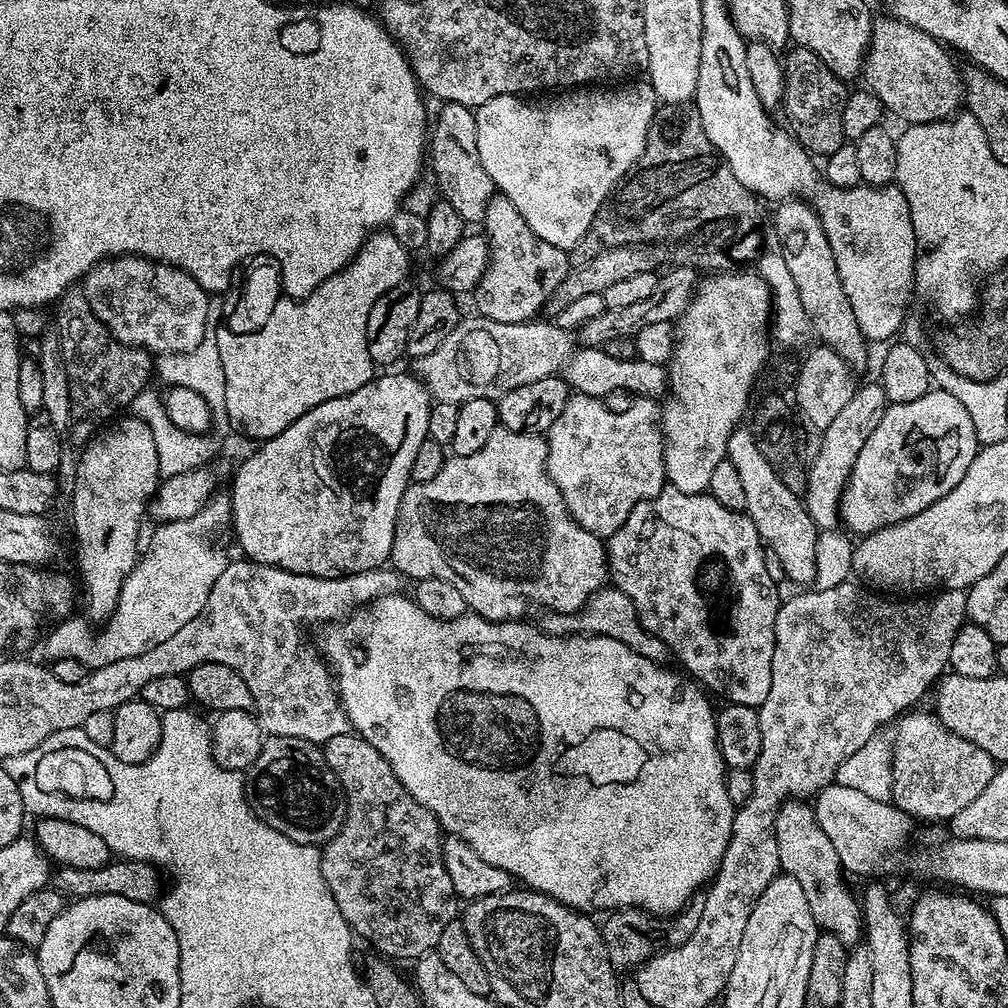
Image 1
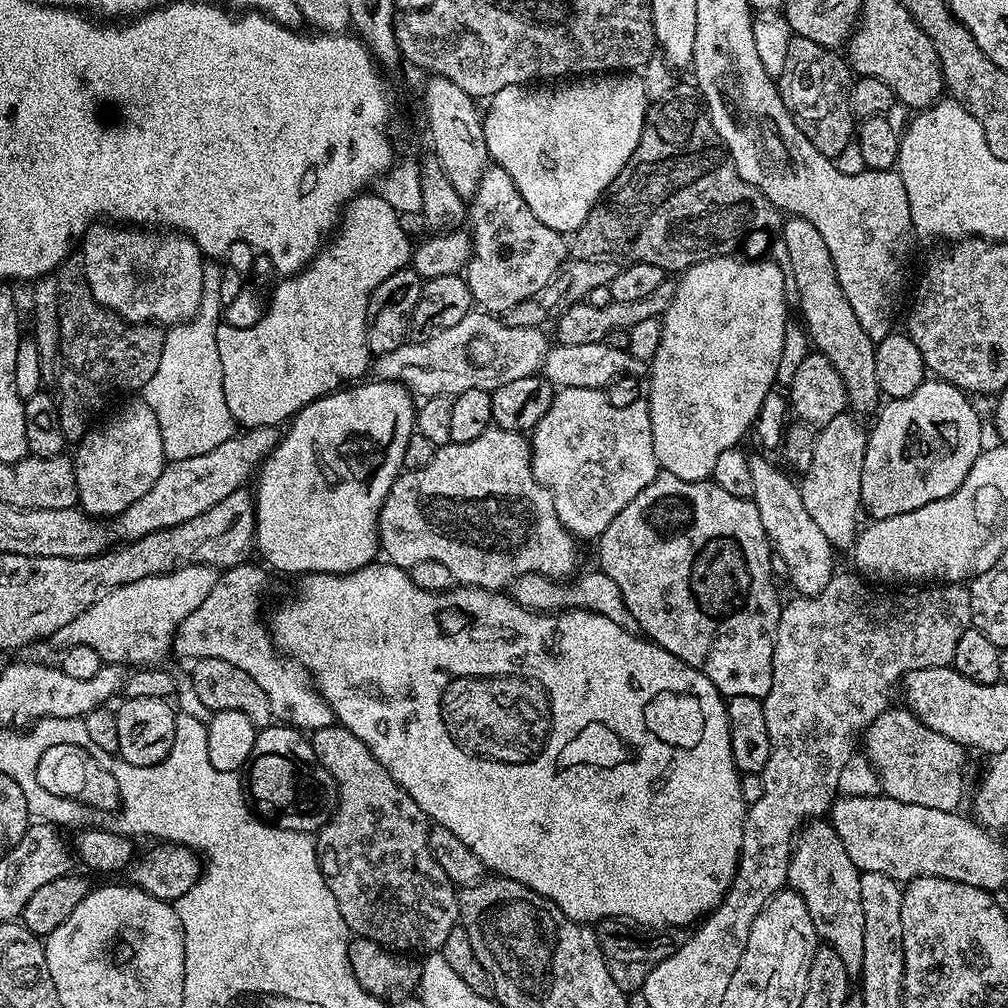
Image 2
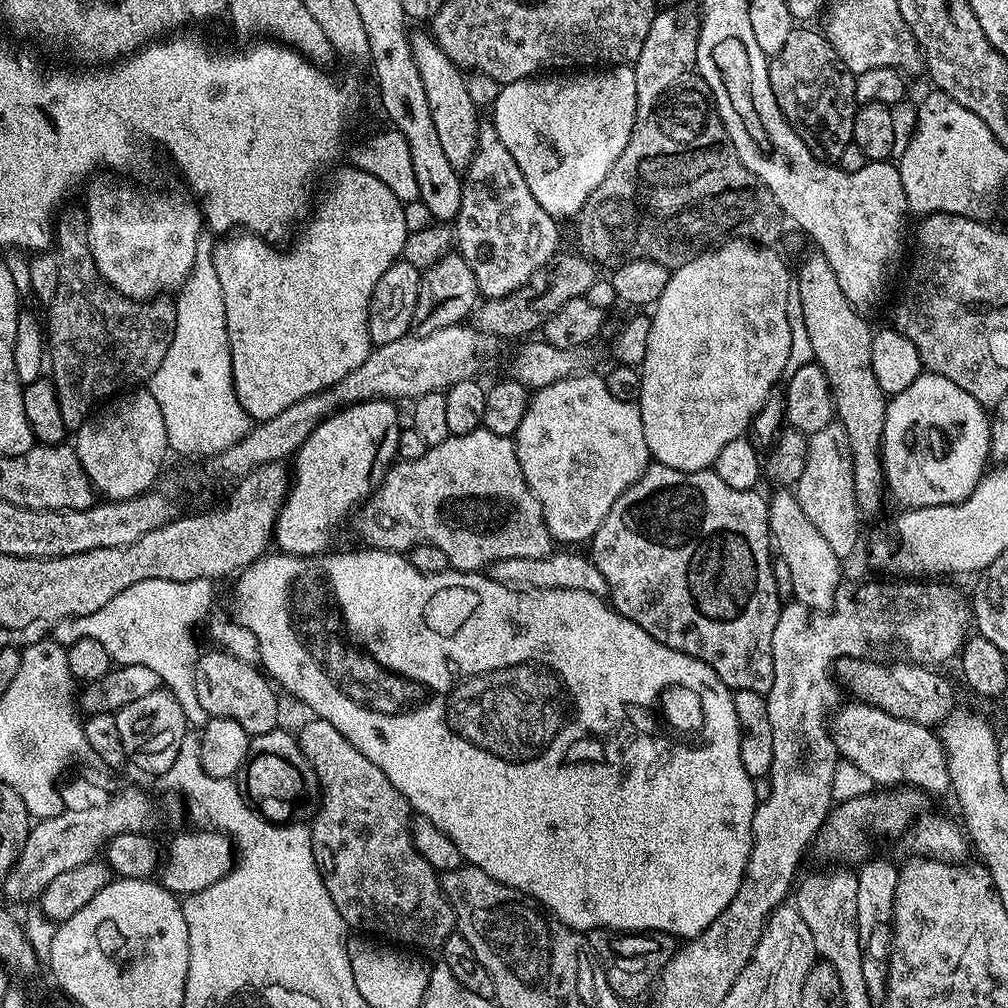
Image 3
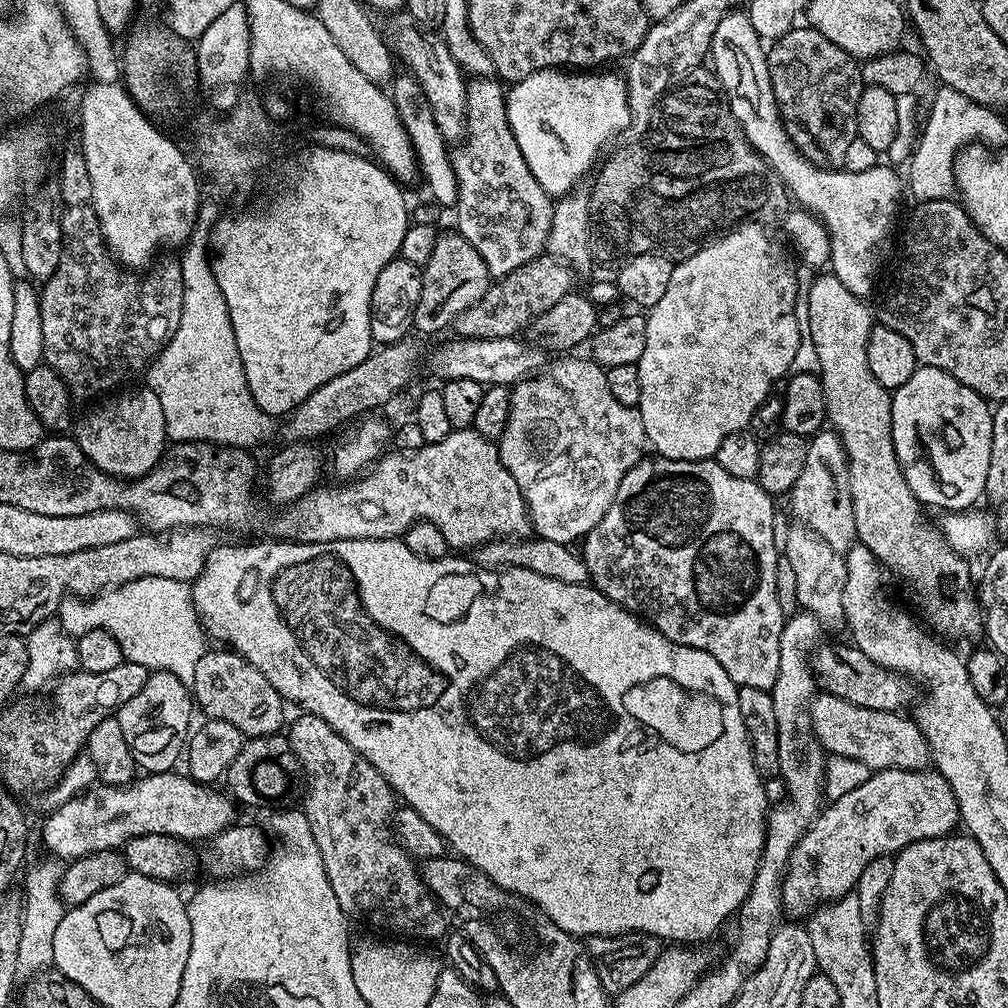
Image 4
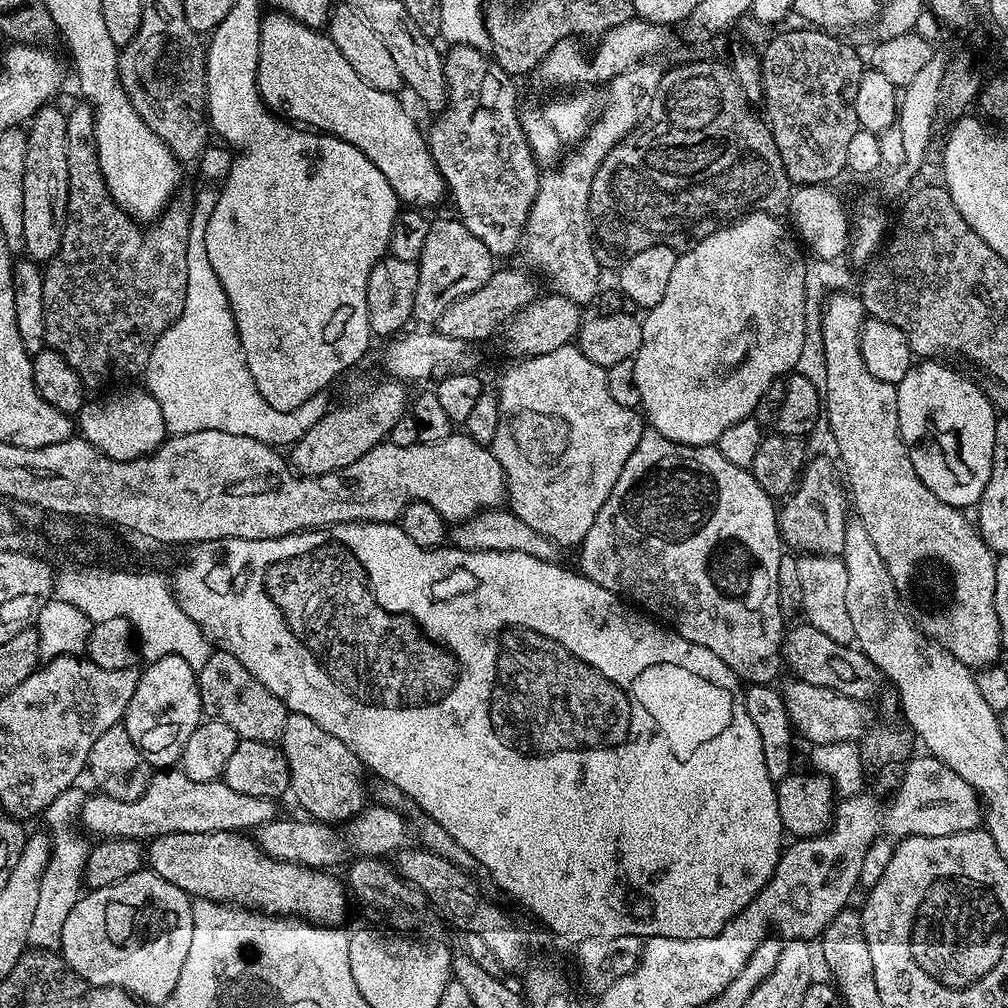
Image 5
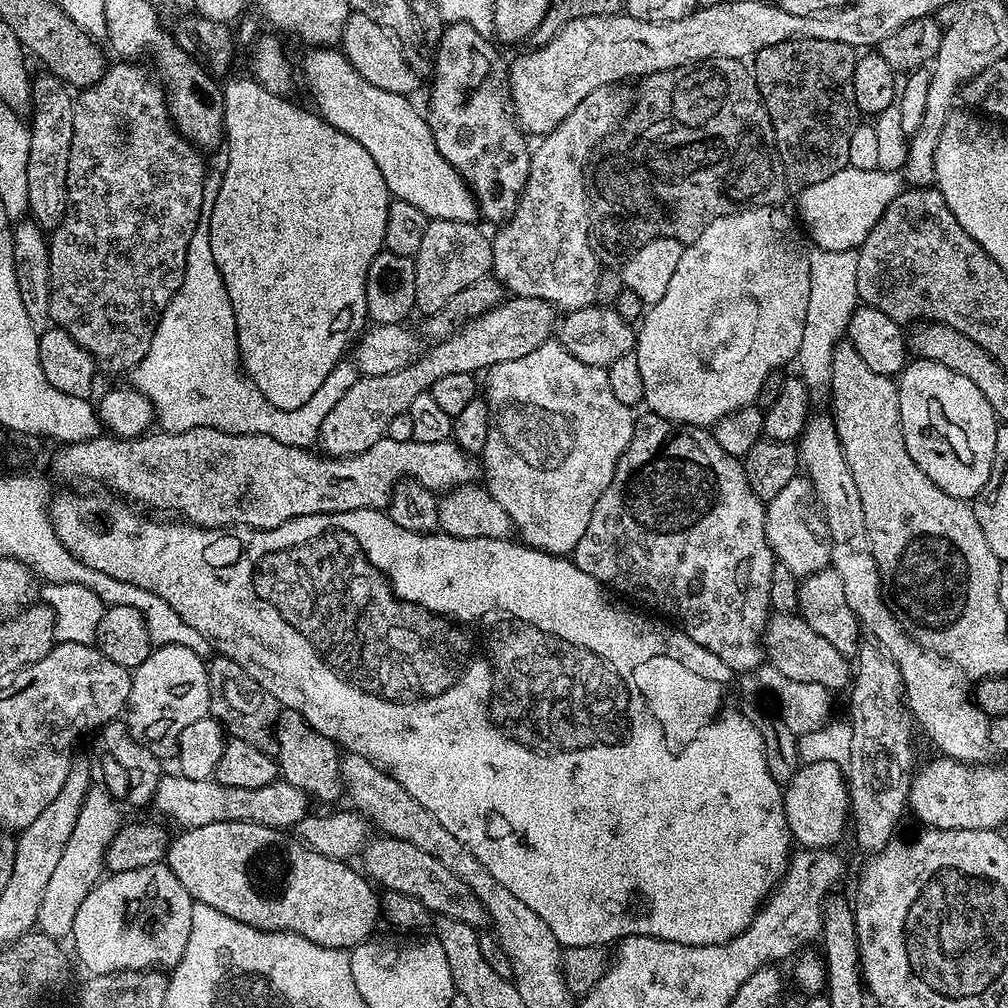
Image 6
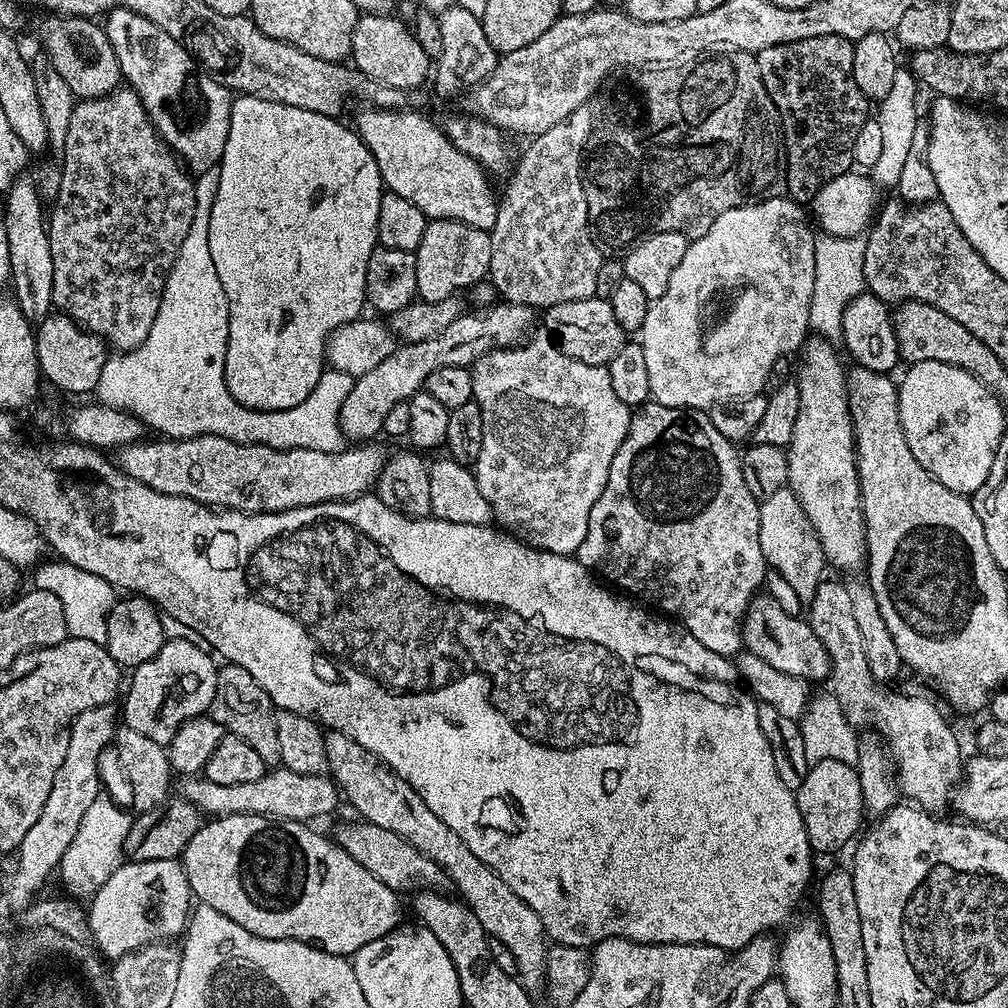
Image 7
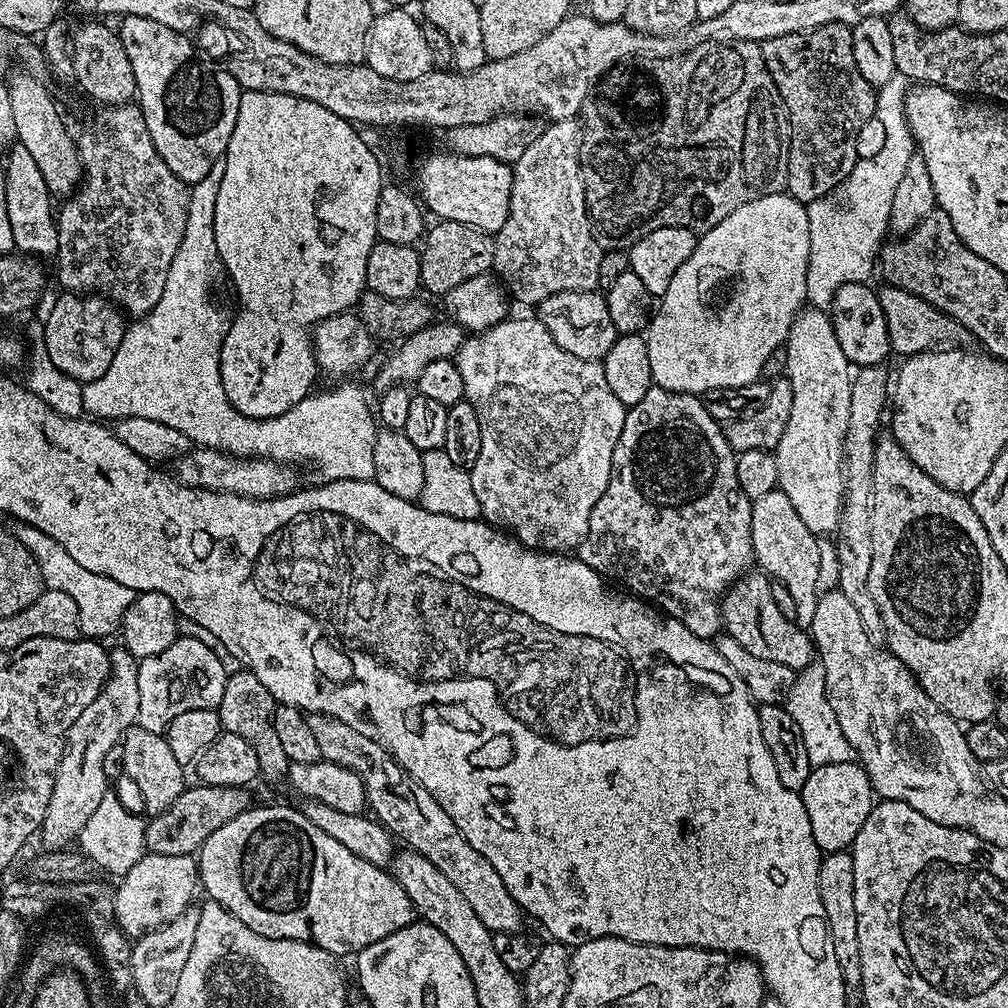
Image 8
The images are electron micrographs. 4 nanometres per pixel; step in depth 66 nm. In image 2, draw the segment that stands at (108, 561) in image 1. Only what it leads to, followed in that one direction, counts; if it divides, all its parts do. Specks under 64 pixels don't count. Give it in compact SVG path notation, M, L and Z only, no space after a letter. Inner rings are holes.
M142 399L133 400L135 400L133 404L122 405L109 420L101 419L95 426L89 427L88 433L82 437L79 444L75 445L74 463L78 504L89 516L111 518L116 513L126 510L126 506L138 502L138 498L142 498L142 494L146 494L146 490L150 490L150 486L154 486L154 482L158 482L158 474L162 474L164 469L166 459L158 418Z

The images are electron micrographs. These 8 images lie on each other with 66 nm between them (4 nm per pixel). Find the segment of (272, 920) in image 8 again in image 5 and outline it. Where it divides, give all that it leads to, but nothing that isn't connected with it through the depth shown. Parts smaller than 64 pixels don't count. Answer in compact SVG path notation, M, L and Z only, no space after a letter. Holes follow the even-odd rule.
M238 832L162 834L146 844L151 871L183 892L201 900L218 900L255 910L266 916L287 916L317 926L340 926L345 922L350 896L328 870L311 868L290 860L276 860L259 847L251 835Z

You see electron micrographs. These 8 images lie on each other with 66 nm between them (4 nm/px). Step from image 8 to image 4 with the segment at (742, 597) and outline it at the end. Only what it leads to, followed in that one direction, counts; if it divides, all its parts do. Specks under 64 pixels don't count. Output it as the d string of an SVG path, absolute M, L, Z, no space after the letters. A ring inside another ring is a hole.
M836 644L833 648L821 647L815 653L811 666L817 685L823 691L834 694L838 698L846 698L846 702L854 702L854 706L866 706L866 710L882 710L883 712L904 710L908 699L912 696L913 688L908 677L899 676L886 666L878 666L874 658L866 658L862 650L845 644Z

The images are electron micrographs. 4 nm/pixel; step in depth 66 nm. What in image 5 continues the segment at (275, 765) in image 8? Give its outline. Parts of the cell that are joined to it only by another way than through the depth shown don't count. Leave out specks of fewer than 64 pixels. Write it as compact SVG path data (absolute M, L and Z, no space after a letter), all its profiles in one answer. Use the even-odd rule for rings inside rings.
M216 650L206 658L206 666L198 669L196 678L200 687L200 707L211 719L226 722L241 740L279 741L282 726L286 726L288 708L234 654Z

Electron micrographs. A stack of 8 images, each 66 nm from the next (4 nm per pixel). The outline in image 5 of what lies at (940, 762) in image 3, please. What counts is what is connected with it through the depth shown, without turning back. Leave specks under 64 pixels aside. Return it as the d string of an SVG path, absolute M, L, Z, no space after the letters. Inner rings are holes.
M788 678L782 684L782 695L788 721L799 735L801 732L809 740L809 745L856 742L873 727L872 712L865 701L846 698L846 694L838 694L826 686L810 686L810 682Z

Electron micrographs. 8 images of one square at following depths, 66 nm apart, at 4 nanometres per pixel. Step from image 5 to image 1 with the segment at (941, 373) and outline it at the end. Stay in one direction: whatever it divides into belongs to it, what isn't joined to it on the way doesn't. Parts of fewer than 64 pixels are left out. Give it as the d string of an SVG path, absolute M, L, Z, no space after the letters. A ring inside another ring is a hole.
M930 390L915 402L889 404L882 414L882 422L878 422L870 438L866 438L866 446L862 446L858 462L854 462L848 487L844 489L844 496L840 499L843 527L849 533L857 532L857 537L863 538L926 510L926 506L938 502L938 498L950 494L950 490L954 490L954 486L962 482L962 474L970 470L970 462L974 462L977 451L974 422L970 422L966 406L962 406L962 402L954 398L954 394Z

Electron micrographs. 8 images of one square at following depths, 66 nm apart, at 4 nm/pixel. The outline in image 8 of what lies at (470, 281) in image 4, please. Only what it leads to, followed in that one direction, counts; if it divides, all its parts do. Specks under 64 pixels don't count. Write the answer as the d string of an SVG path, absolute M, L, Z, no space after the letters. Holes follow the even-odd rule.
M440 220L427 229L422 240L420 253L420 286L426 293L433 292L444 298L454 286L461 285L468 278L480 275L492 268L494 258L493 237L489 233L466 226L462 222Z

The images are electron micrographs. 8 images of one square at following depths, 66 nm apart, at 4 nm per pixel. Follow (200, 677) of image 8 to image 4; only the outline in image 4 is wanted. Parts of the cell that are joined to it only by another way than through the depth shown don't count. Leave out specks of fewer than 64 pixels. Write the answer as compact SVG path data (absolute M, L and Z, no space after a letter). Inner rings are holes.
M153 671L146 686L142 686L142 690L138 690L130 702L120 707L118 719L122 726L122 738L126 738L130 754L134 754L137 769L145 773L173 771L177 767L176 759L179 756L181 759L185 751L193 727L194 697L189 685L180 680L183 679L175 672Z

